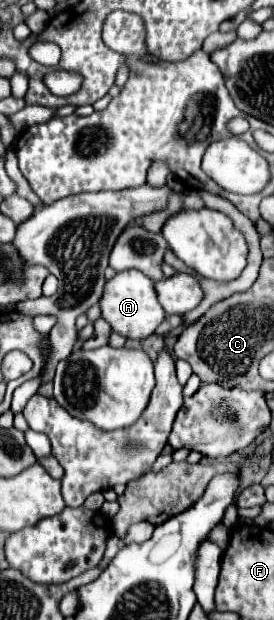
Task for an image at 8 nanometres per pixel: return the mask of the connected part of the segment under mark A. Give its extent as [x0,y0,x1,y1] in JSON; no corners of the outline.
[100,269,166,339]

